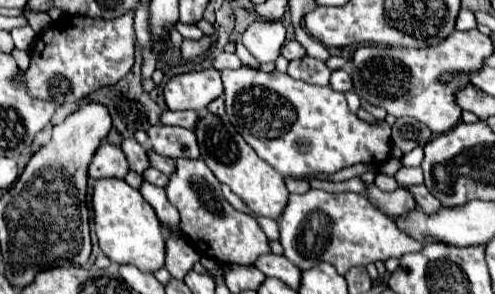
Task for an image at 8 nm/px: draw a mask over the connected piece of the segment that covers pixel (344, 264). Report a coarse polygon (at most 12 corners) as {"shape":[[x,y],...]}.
{"shape":[[360,193],[290,195],[284,257],[344,275],[422,249]]}

